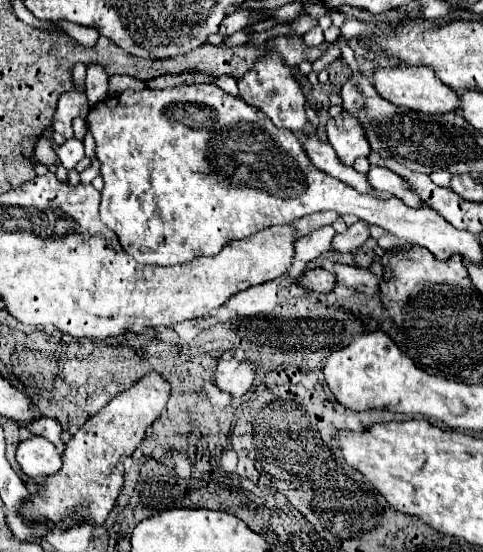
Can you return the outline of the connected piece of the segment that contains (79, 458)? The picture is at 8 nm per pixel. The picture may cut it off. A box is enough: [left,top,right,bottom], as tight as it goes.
[22,372,170,528]

